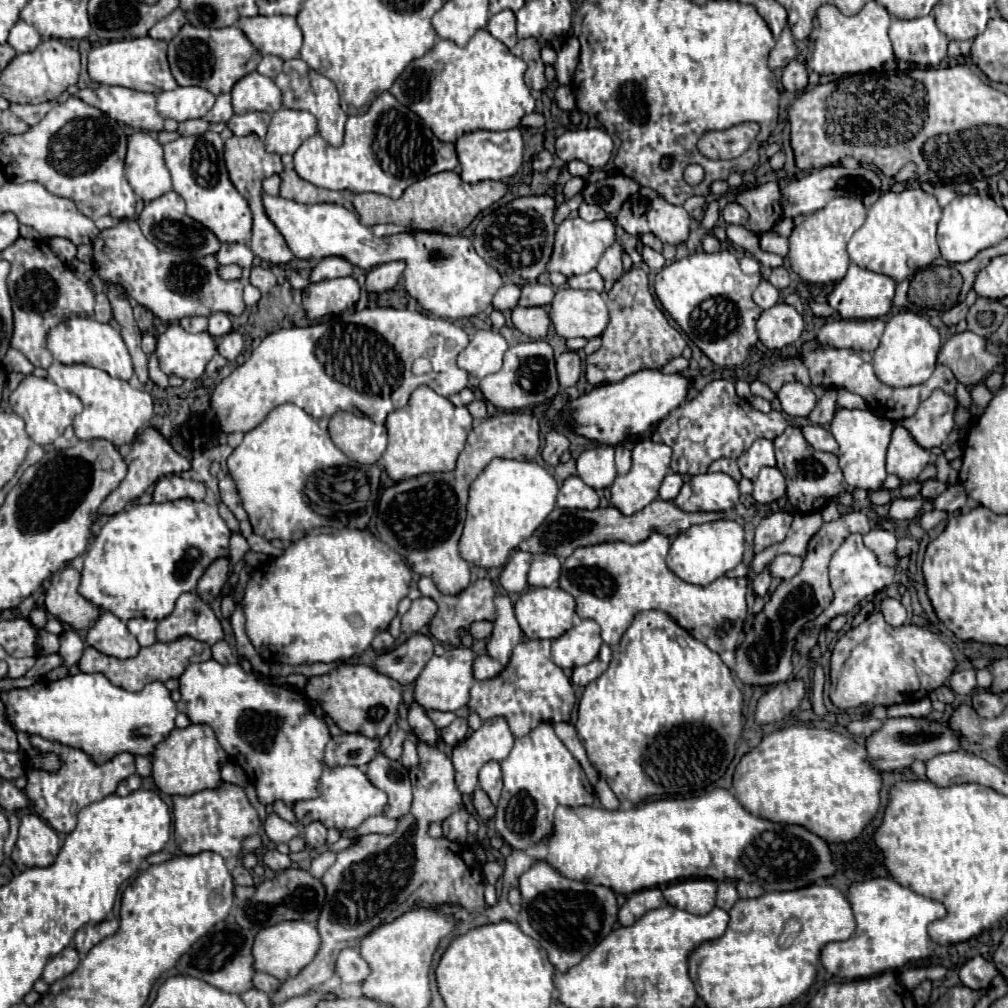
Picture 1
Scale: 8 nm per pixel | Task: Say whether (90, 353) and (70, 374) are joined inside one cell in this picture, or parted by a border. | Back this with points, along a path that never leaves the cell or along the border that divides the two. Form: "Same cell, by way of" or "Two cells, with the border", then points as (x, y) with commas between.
Two cells, with the border (54, 360), (63, 363), (63, 365), (90, 365), (91, 367), (106, 371), (111, 377), (132, 381)

